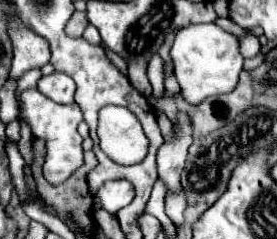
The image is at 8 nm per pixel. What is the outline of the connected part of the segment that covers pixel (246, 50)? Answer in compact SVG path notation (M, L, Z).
M246 34L246 36L238 38L238 42L240 42L240 52L244 58L252 58L260 50L260 42L254 34Z

